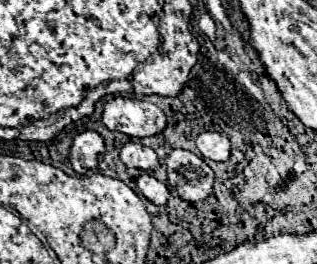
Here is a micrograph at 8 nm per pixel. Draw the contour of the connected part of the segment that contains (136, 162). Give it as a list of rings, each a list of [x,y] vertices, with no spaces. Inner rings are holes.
[[[126,142],[120,150],[120,160],[128,168],[140,168],[140,170],[156,170],[160,166],[156,152],[148,146],[142,146],[140,142]]]

